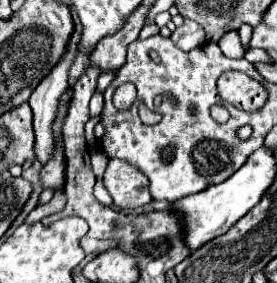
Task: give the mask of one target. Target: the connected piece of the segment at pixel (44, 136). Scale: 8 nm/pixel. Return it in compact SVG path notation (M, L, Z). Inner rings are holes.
M74 17L76 29L74 35L68 43L68 51L62 57L62 61L40 81L40 85L34 89L30 95L28 103L34 111L34 133L36 133L36 157L40 163L46 163L50 159L50 145L52 145L52 135L50 135L50 125L56 115L56 105L58 97L66 91L68 87L68 69L76 57L76 43L80 39L80 25Z

